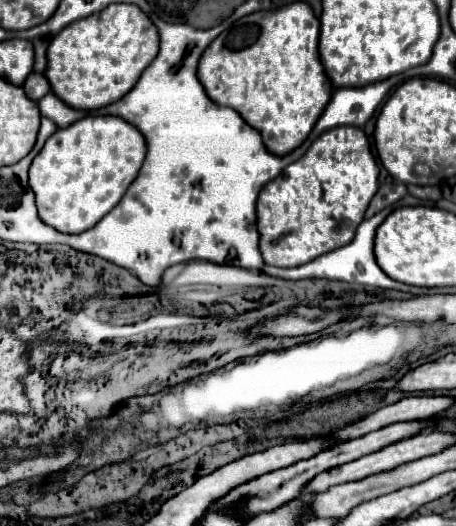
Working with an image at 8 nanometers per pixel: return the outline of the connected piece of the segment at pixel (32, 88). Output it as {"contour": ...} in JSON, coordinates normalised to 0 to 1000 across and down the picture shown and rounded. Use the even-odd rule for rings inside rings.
{"contour":[[[72,137],[72,141],[64,141],[64,148],[55,152],[50,171],[55,171],[59,186],[68,186],[72,194],[86,194],[86,190],[107,175],[107,156],[103,156],[103,148],[99,148],[94,141]]]}

